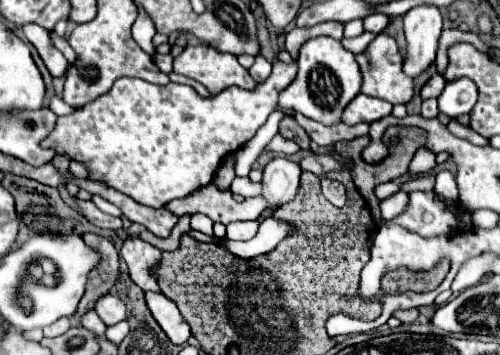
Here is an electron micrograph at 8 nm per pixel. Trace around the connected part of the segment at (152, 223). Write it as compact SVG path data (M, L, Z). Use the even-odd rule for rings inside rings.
M68 171L68 183L76 183L80 185L82 189L86 189L88 193L92 195L100 195L104 197L106 201L110 201L112 205L116 205L124 217L128 217L130 221L134 223L140 223L144 225L146 229L150 229L154 235L158 237L168 237L172 227L176 225L178 217L172 215L170 211L166 209L152 209L148 205L140 205L138 201L132 201L132 197L120 193L120 191L114 191L114 189L108 189L104 185L100 185L100 181L88 181L88 179L80 179L76 175L72 175Z

